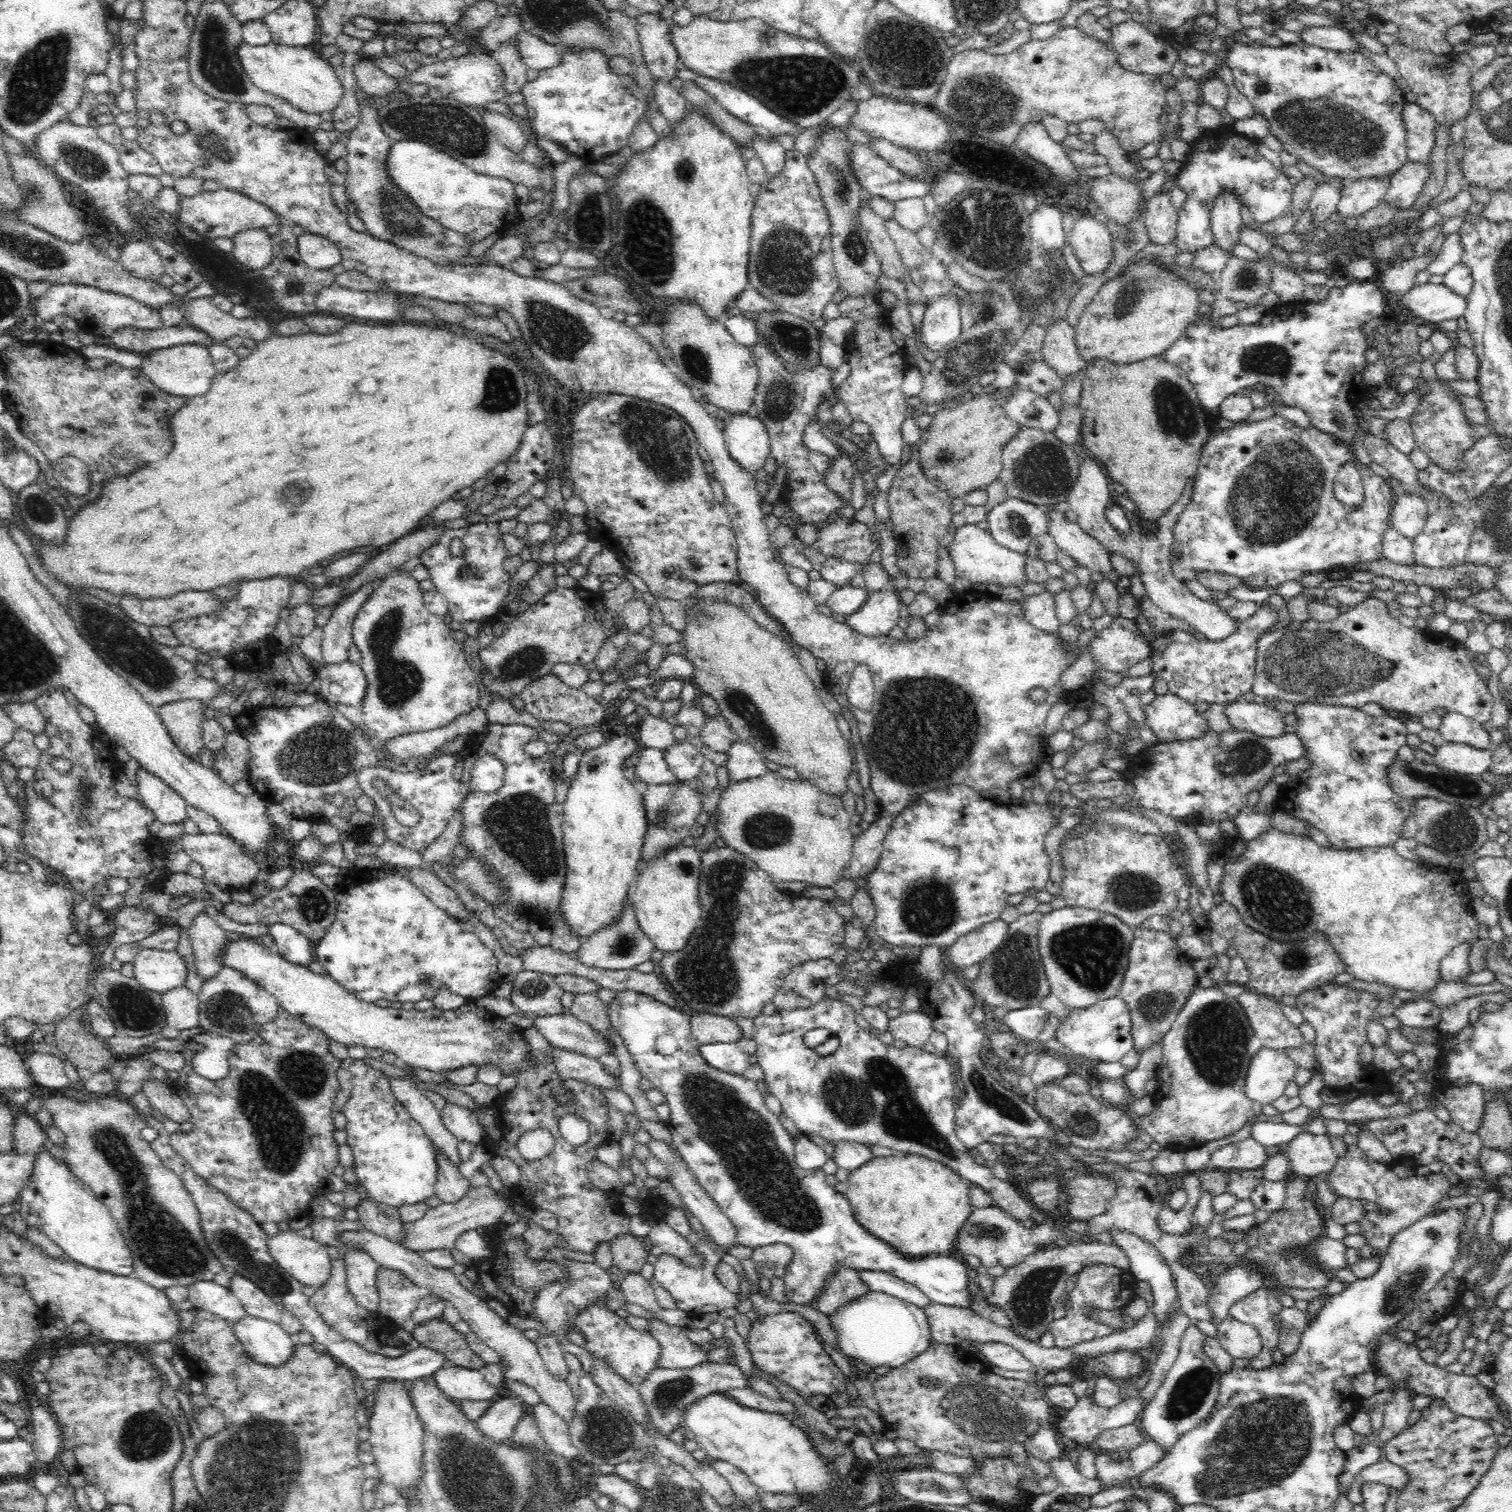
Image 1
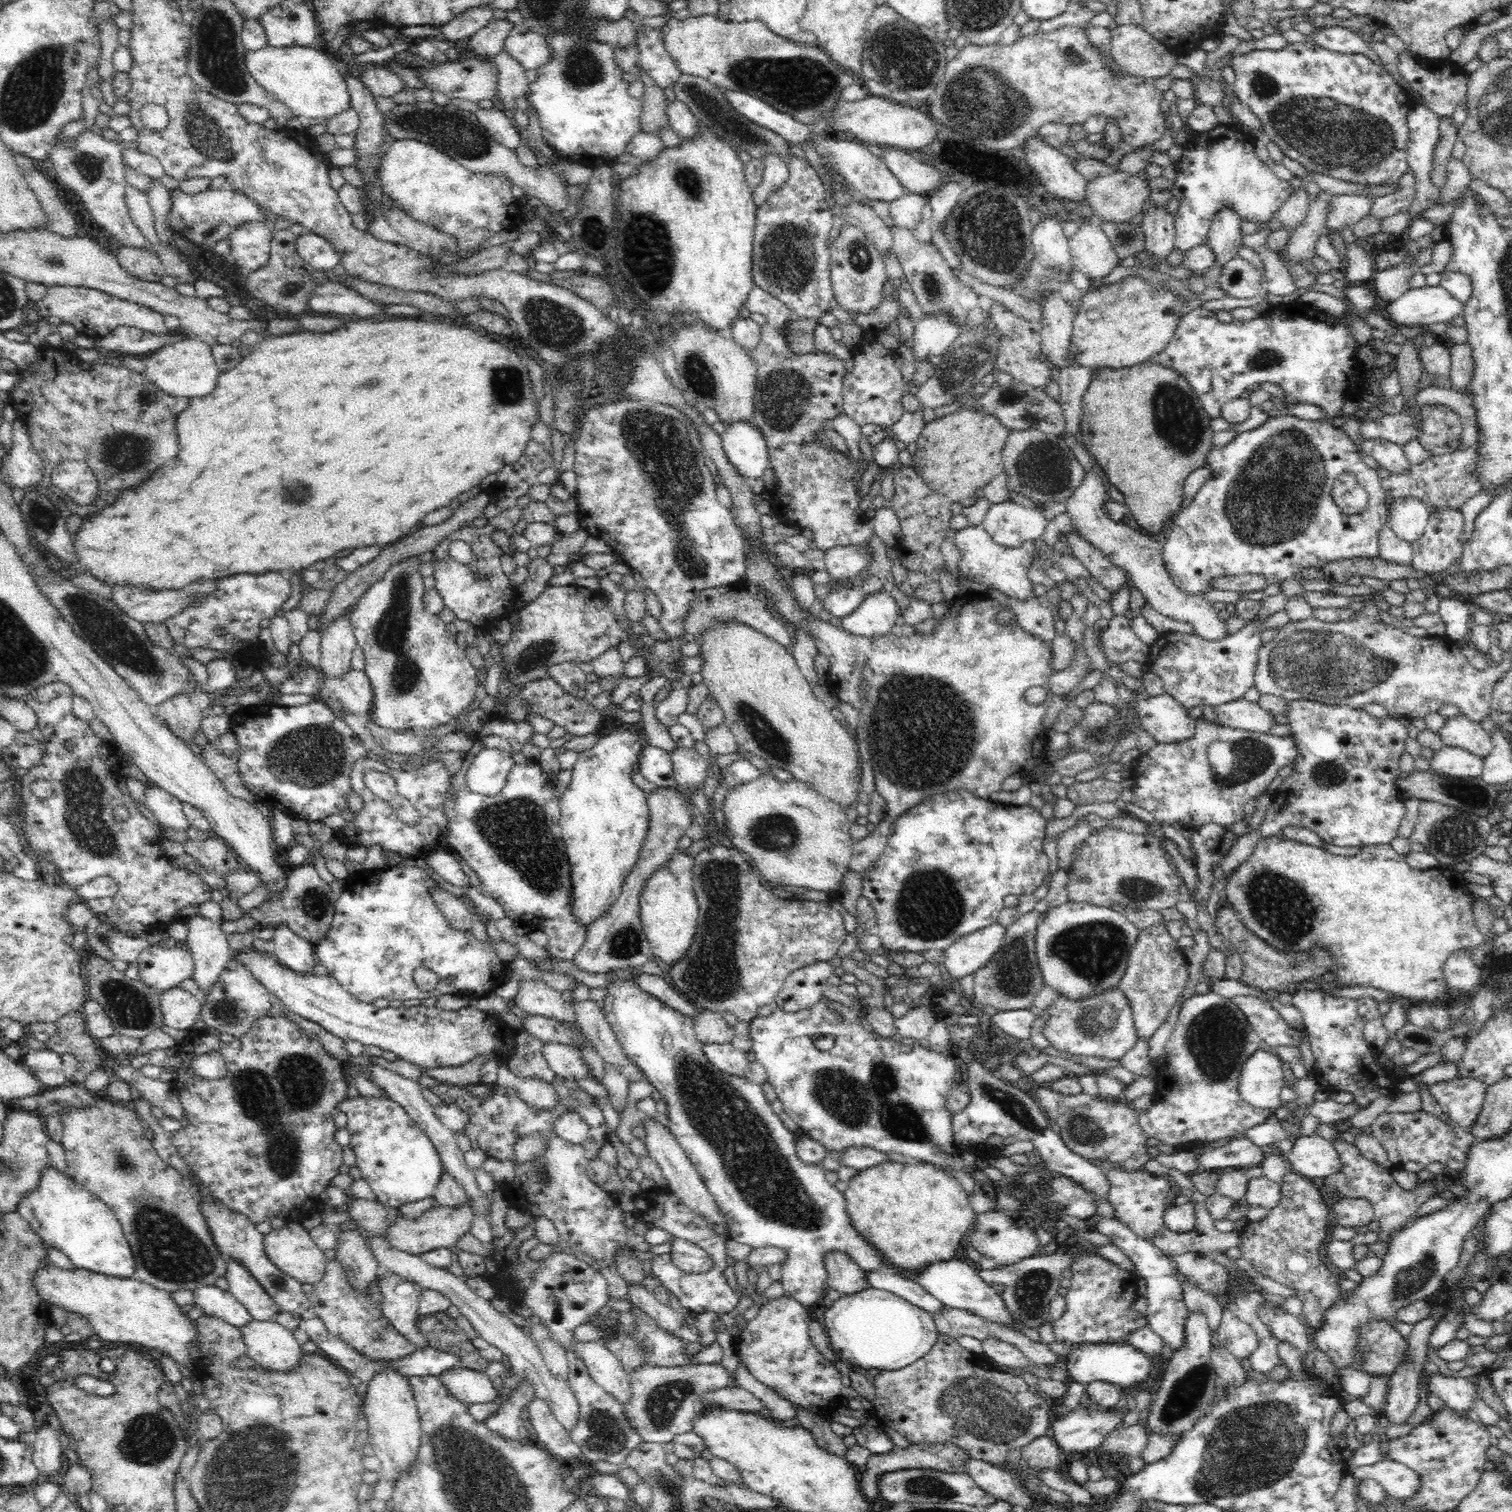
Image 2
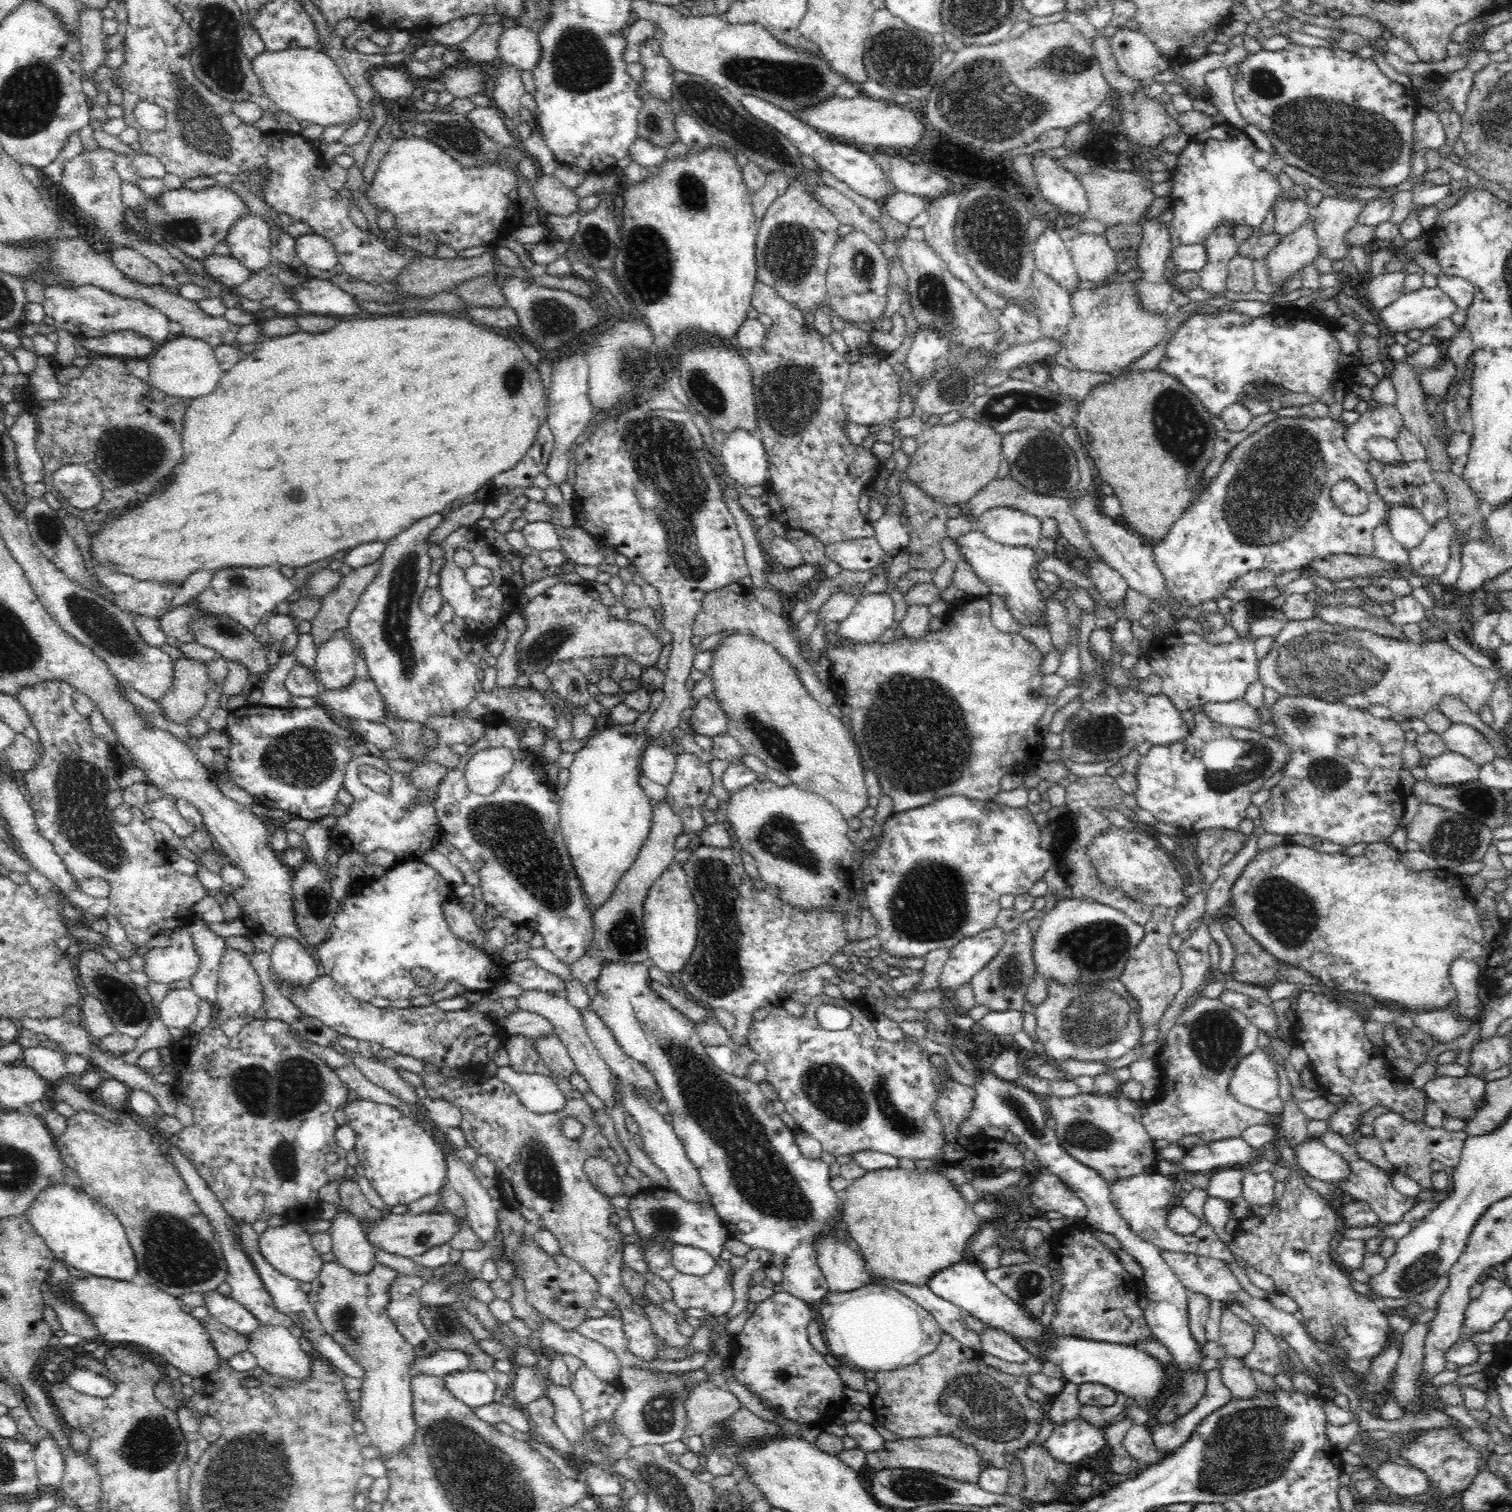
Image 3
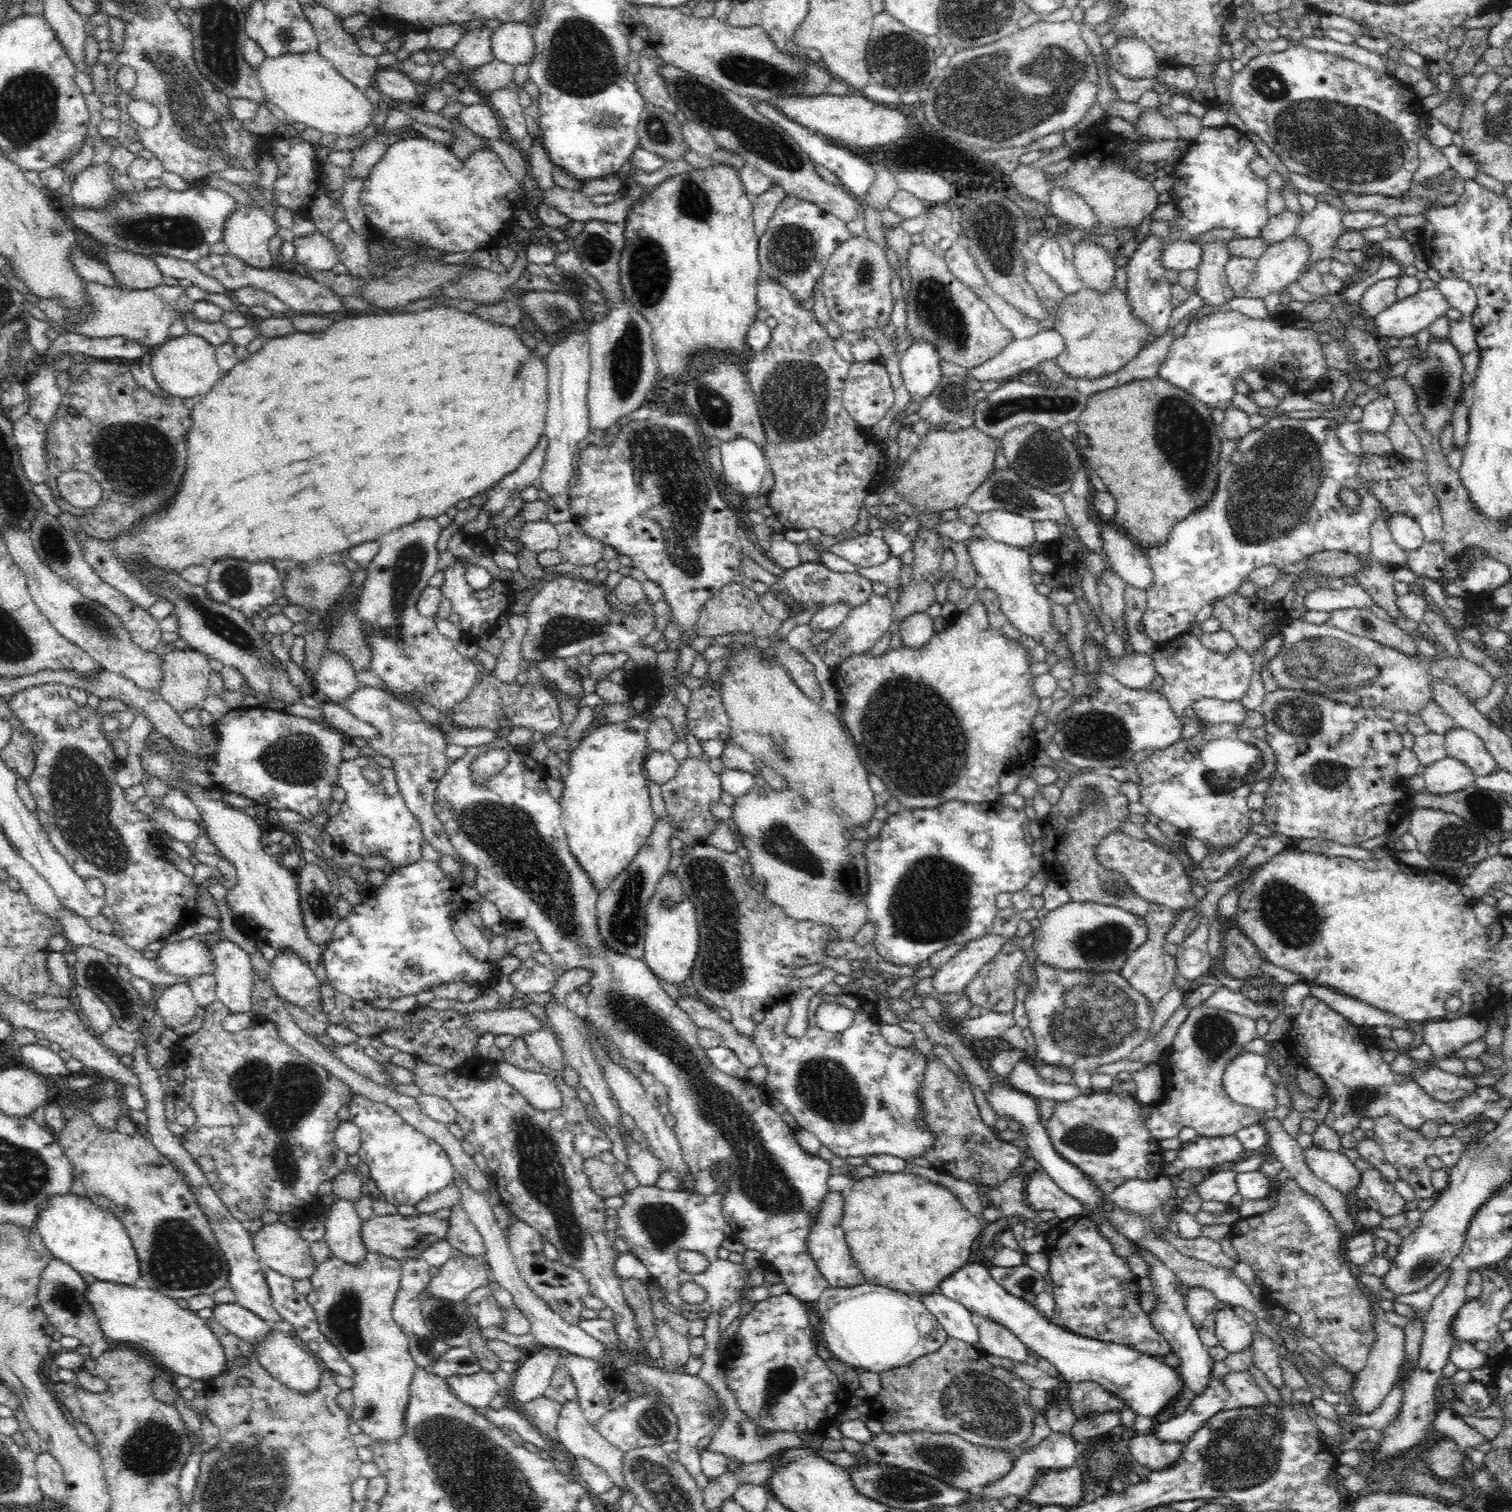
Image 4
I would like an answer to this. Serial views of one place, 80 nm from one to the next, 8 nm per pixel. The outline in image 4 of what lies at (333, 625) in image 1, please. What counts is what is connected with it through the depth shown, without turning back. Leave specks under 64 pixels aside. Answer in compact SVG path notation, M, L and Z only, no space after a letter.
M325 650L322 660L319 662L319 667L312 674L312 677L315 688L322 690L330 698L330 702L340 704L341 706L354 690L361 685L361 682L356 679L356 675L352 663L344 654L333 652L333 650Z

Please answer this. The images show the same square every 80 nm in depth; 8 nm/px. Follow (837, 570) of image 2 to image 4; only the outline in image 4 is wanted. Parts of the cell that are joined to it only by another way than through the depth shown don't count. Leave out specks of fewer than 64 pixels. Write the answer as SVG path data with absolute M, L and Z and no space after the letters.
M879 532L835 542L828 550L859 568L884 564L891 555L889 544Z

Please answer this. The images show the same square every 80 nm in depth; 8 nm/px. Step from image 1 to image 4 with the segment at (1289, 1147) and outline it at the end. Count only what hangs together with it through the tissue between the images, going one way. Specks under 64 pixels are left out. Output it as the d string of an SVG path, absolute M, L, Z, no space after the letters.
M1313 1146L1304 1149L1303 1155L1309 1169L1344 1196L1353 1192L1360 1182L1360 1171L1345 1154Z

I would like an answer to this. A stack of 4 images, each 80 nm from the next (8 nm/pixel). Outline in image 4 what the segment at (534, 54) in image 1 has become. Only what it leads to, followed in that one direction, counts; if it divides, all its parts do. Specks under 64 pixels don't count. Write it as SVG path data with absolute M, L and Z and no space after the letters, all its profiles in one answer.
M503 23L492 34L492 52L494 58L515 67L518 64L530 64L535 55L533 30L522 23Z

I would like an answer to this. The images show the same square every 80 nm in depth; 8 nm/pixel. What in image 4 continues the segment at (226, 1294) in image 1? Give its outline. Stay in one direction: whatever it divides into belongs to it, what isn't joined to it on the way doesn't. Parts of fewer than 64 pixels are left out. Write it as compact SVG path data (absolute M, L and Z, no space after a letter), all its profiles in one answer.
M238 1303L215 1304L213 1317L231 1334L248 1342L252 1348L256 1348L256 1344L262 1342L274 1329L271 1324Z

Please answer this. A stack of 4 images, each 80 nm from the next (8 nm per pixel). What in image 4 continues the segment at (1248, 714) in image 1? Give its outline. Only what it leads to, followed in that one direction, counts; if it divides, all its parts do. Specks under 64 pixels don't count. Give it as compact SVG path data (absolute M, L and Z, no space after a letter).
M1200 698L1188 709L1194 717L1212 724L1242 724L1246 720L1246 711L1241 701L1224 702L1216 698Z

